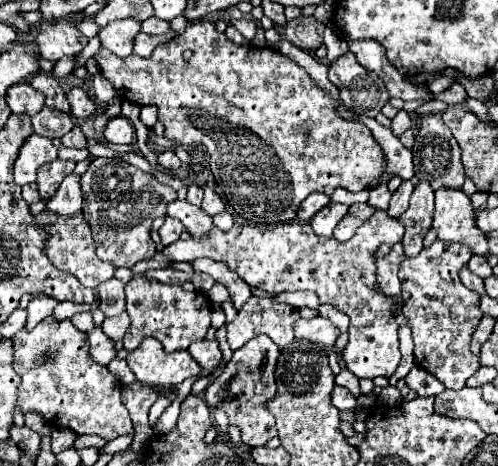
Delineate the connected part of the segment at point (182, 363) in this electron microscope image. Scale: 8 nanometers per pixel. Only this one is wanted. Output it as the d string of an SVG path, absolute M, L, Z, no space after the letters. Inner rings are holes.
M146 338L138 350L128 354L126 362L136 380L146 386L176 386L186 378L202 376L202 368L186 350L166 354L154 338Z

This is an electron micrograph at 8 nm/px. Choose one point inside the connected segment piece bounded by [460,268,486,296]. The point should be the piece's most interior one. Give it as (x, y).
(470, 280)

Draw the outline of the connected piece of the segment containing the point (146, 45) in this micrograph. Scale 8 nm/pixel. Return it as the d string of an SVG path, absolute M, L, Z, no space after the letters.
M173 30L158 36L150 36L141 31L134 40L133 53L142 57L149 57L157 45L169 42L177 35L178 33Z

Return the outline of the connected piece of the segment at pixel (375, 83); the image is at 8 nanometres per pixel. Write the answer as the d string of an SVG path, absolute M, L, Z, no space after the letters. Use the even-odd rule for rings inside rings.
M352 52L342 54L330 64L328 78L340 88L340 98L350 110L362 112L370 118L376 118L390 98L382 80L378 80L374 72L362 68Z

